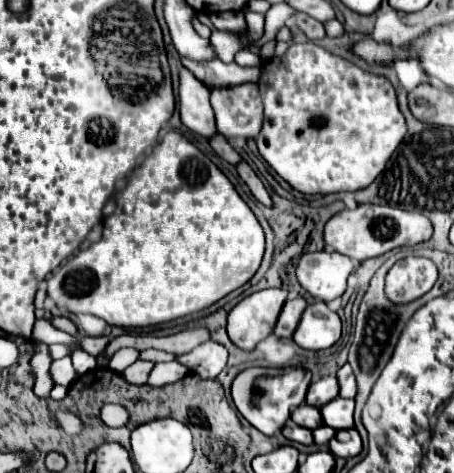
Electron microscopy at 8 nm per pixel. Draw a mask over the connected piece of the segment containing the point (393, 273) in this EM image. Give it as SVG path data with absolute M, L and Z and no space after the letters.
M409 255L397 261L385 279L385 293L393 303L409 303L425 295L437 281L437 267L427 257Z

